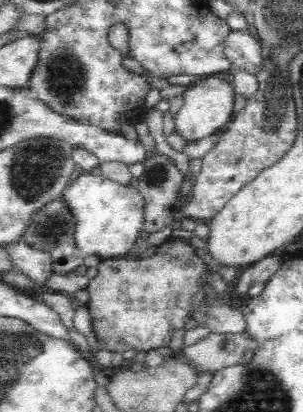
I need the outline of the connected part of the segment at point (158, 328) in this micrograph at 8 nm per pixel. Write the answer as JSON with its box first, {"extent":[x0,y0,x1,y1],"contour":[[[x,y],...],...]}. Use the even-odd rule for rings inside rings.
{"extent":[84,238,210,351],"contour":[[[173,238],[157,249],[157,253],[151,259],[137,259],[137,261],[125,261],[125,259],[111,258],[102,260],[98,266],[99,273],[92,279],[87,287],[89,300],[84,304],[91,314],[93,335],[98,343],[99,350],[124,351],[135,349],[136,351],[149,351],[159,347],[169,346],[171,335],[174,331],[184,329],[188,323],[189,311],[191,311],[191,299],[202,288],[210,287],[204,283],[203,274],[208,273],[202,259],[196,255],[196,244],[189,240]]]}

